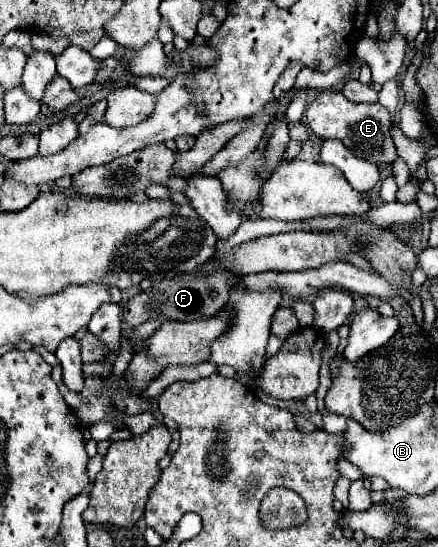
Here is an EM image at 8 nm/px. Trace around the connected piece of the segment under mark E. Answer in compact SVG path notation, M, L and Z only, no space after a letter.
M319 91L305 111L309 127L321 139L339 139L353 155L375 165L387 165L397 159L393 139L389 133L391 117L381 103L353 103L341 91Z

